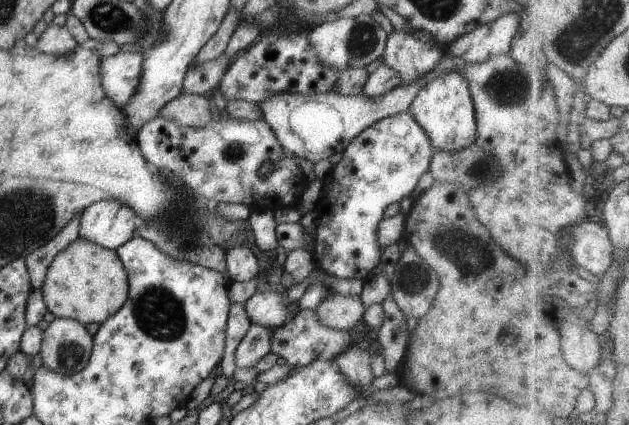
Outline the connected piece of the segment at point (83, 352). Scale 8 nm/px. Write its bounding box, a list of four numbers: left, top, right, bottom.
[40,318,92,376]

